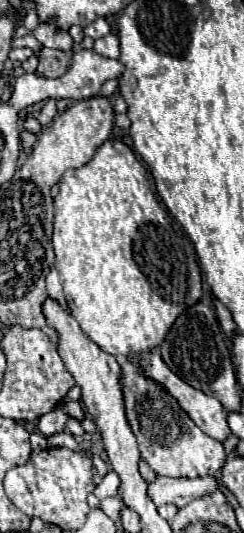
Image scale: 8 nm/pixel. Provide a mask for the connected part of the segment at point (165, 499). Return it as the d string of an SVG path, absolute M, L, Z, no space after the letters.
M158 476L154 482L148 484L148 496L152 496L152 502L156 506L176 504L178 508L216 490L218 490L218 480L214 476L196 476L196 478Z

